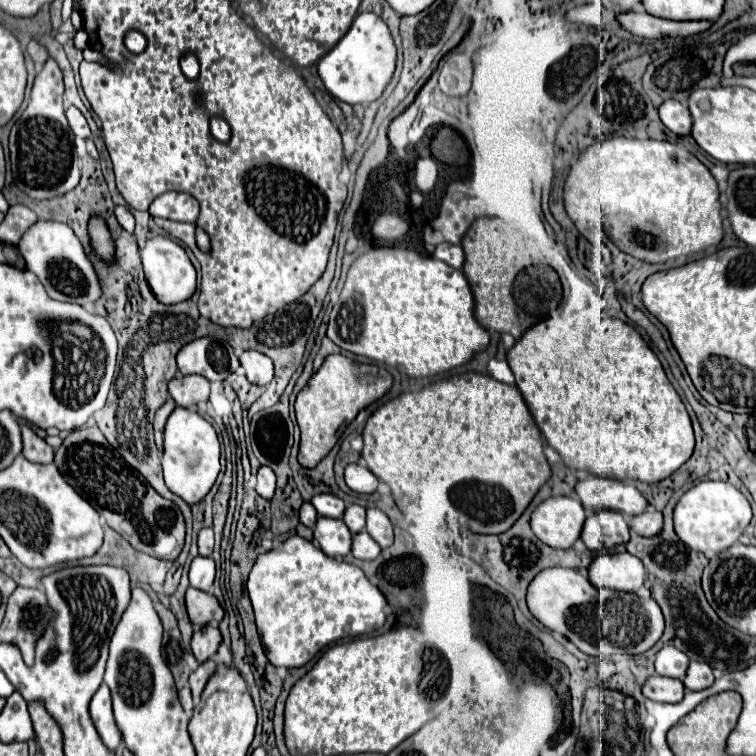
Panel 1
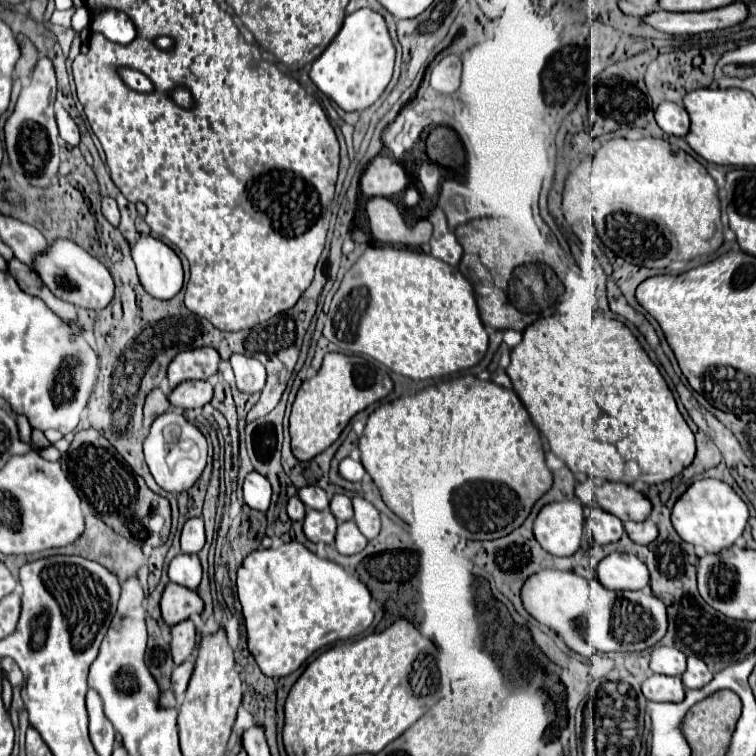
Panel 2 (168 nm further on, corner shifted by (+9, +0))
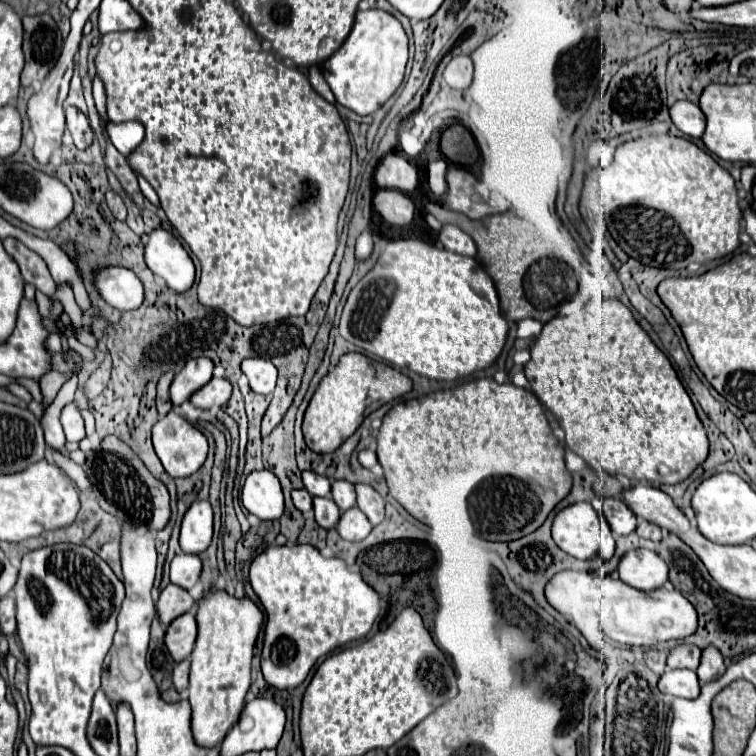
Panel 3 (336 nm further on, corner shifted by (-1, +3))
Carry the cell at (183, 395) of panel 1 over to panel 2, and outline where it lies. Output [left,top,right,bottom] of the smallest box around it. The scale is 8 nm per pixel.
[168,380,212,408]

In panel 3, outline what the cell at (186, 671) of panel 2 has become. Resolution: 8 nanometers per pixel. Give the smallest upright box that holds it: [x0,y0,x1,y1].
[174,659,190,697]

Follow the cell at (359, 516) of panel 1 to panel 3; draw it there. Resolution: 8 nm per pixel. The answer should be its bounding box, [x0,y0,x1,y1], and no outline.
[332,481,356,511]

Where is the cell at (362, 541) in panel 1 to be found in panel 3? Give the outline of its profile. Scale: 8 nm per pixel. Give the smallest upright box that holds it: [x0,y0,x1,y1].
[336,507,372,541]

